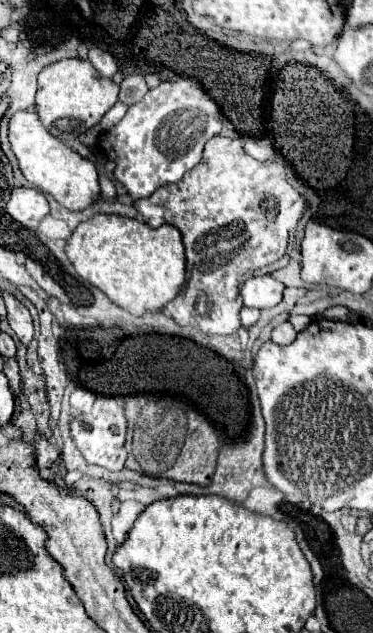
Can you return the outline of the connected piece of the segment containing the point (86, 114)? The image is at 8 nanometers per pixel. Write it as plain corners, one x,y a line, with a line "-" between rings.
57,60
41,70
37,88
37,114
49,134
65,144
75,142
83,134
99,124
103,114
117,102
119,86
111,78
103,78
89,64
89,60

